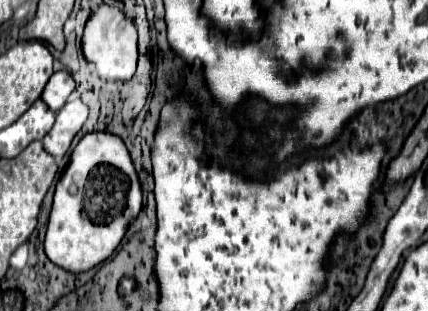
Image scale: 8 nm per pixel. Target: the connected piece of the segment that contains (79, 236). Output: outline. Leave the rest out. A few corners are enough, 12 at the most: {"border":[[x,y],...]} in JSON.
{"border":[[86,134],[56,184],[44,252],[80,274],[142,208],[122,138]]}

